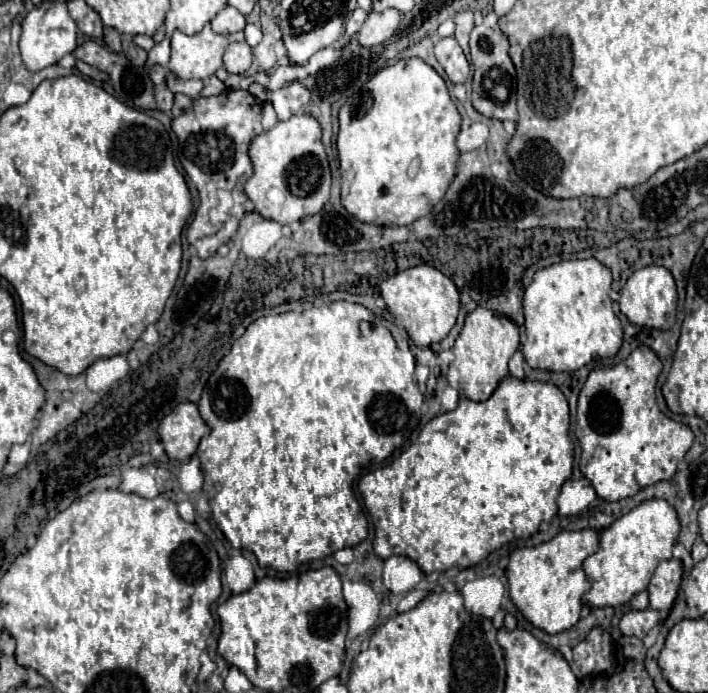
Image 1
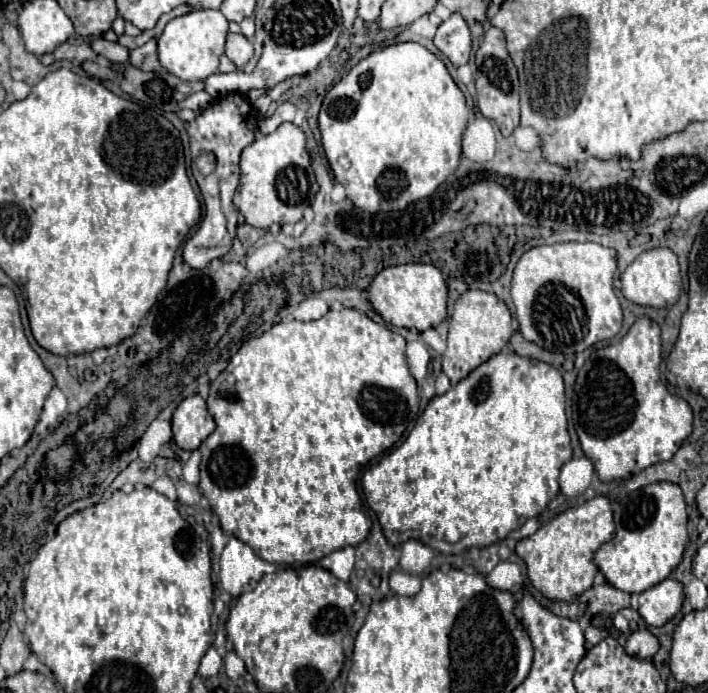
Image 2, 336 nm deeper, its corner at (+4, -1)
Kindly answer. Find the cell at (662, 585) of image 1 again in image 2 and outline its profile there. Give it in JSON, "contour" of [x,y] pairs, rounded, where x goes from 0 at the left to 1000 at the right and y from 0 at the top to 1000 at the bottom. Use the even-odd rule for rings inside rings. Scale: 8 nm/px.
{"contour":[[[944,833],[904,856],[901,885],[915,902],[932,905],[960,882],[963,867],[966,867],[963,841],[952,833]]]}

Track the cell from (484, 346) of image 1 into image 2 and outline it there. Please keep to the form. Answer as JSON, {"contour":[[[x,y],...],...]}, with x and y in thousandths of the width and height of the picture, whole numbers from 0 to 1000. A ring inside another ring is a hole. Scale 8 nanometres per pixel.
{"contour":[[[686,420],[653,423],[641,440],[641,455],[633,475],[633,504],[624,515],[624,535],[633,541],[636,553],[644,556],[695,512],[706,509],[718,498],[723,481],[723,457],[712,434]]]}

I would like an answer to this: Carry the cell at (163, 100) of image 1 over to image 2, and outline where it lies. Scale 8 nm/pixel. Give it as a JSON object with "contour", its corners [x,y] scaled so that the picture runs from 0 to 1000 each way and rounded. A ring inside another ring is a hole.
{"contour":[[[282,131],[282,134],[271,134],[271,137],[266,137],[260,146],[251,149],[251,154],[254,154],[254,157],[266,154],[266,157],[271,157],[271,160],[282,160],[282,157],[288,157],[297,146],[299,146],[297,137],[294,137],[291,131]]]}

